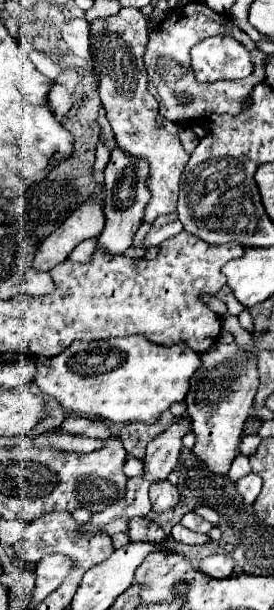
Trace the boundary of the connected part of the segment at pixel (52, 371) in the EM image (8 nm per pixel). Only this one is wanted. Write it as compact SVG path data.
M141 335L115 337L107 341L75 341L61 355L53 357L47 365L37 365L35 385L53 397L63 409L85 417L97 417L111 423L155 423L163 411L173 403L183 401L189 391L189 379L199 369L201 359L193 349L183 345L155 345Z

